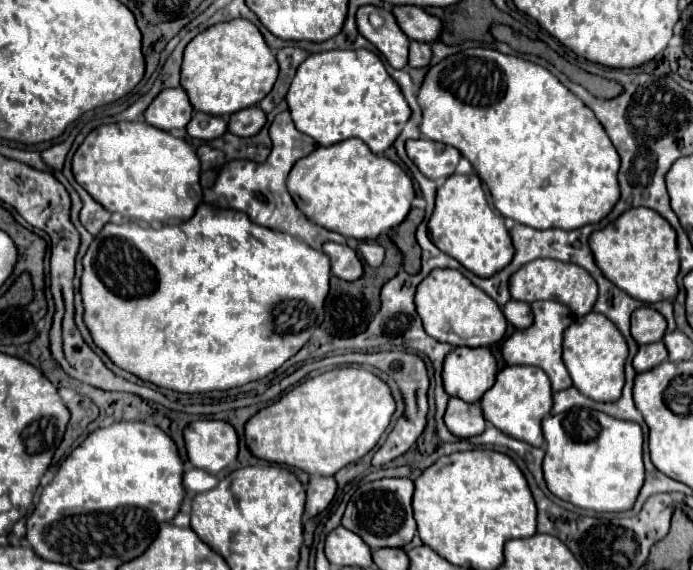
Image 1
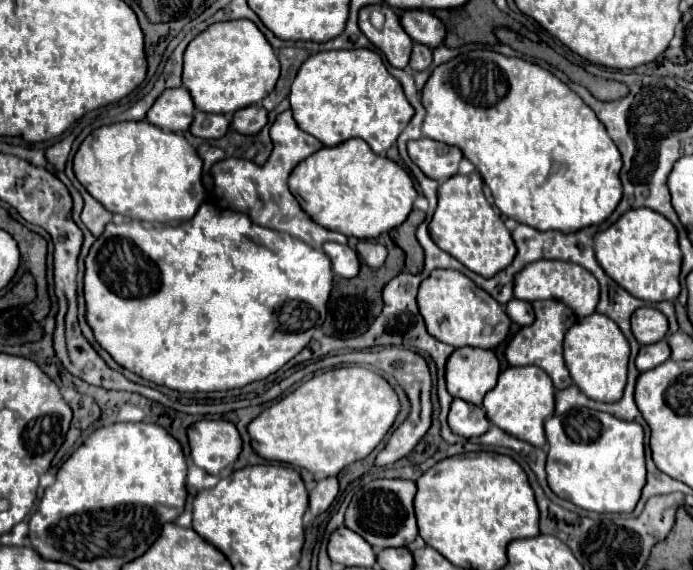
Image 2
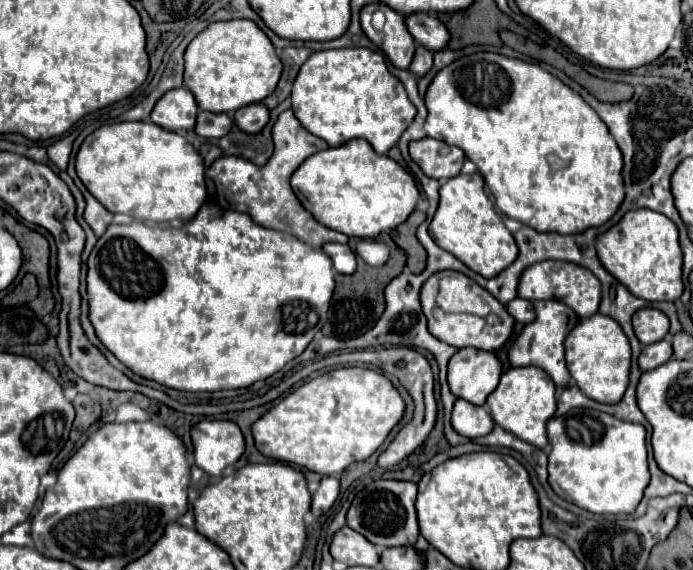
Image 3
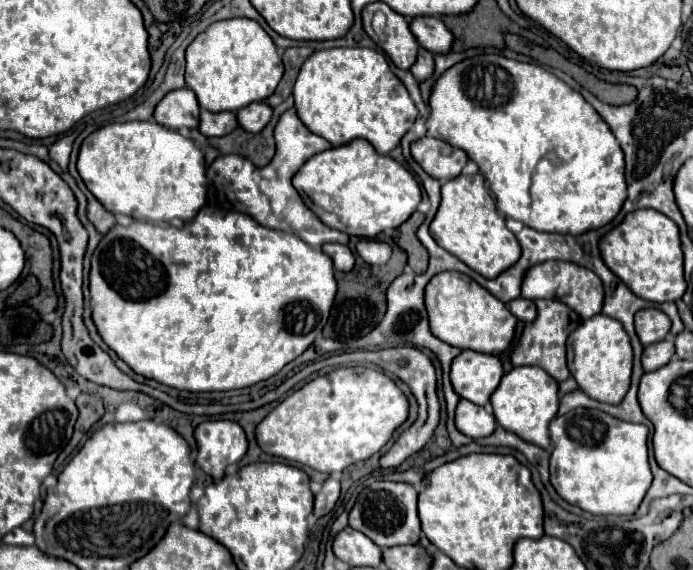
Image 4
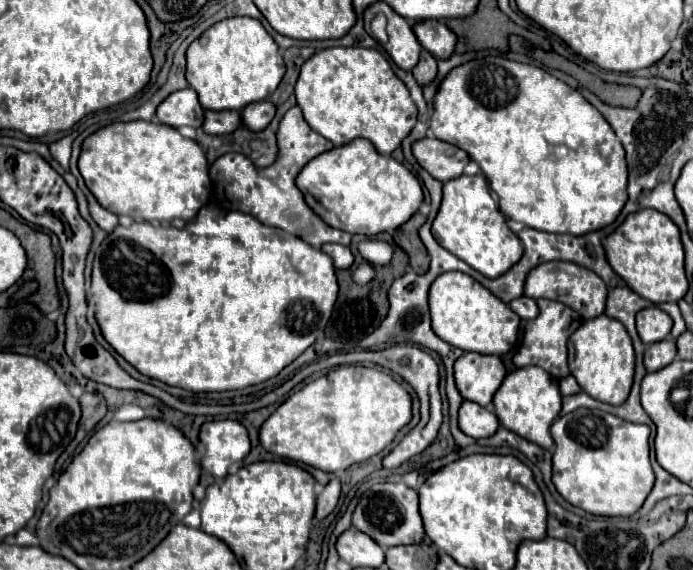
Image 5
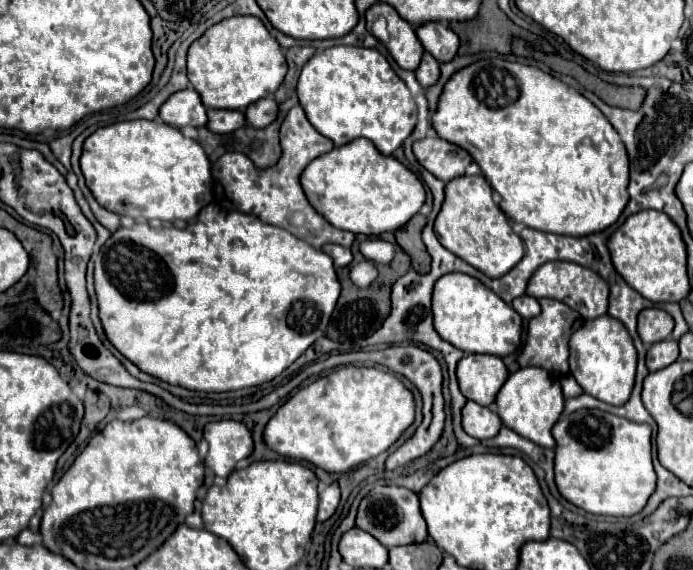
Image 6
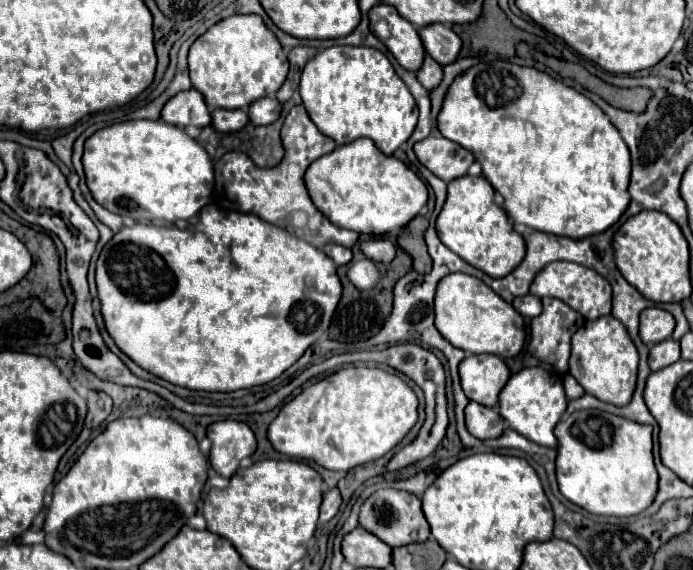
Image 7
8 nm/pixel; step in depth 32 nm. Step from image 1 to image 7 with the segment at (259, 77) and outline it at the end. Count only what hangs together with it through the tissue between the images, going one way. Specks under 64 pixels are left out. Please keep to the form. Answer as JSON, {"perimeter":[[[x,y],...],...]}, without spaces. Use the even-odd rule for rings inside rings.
{"perimeter":[[[234,14],[208,28],[188,54],[192,86],[212,108],[248,108],[262,96],[274,96],[288,74],[286,54],[276,36],[256,14]]]}

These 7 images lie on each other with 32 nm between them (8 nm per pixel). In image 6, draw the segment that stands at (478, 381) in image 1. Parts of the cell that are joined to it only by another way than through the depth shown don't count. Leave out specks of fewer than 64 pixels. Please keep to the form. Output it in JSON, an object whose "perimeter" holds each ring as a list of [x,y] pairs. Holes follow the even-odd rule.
{"perimeter":[[[466,354],[456,366],[456,378],[466,400],[490,406],[508,378],[508,370],[498,356]]]}

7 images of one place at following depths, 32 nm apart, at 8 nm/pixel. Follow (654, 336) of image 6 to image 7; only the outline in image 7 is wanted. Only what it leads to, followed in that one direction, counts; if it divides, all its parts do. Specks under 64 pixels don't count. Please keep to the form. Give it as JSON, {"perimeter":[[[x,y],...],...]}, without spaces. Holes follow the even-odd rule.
{"perimeter":[[[648,308],[640,312],[640,338],[644,344],[656,344],[670,338],[676,322],[670,312],[662,308]]]}

